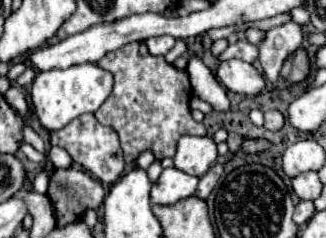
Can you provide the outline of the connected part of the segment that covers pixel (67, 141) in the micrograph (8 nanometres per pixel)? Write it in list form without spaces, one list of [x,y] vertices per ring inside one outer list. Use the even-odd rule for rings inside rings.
[[[83,114],[83,116],[75,118],[71,124],[67,124],[65,128],[49,132],[49,140],[51,140],[53,146],[61,146],[63,150],[67,150],[69,156],[73,158],[73,162],[81,164],[85,170],[89,170],[103,184],[117,182],[121,178],[123,170],[125,170],[123,152],[121,152],[119,138],[117,138],[115,130],[99,124],[93,114]]]

